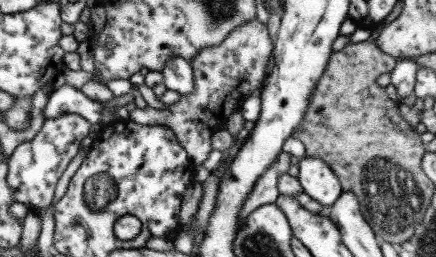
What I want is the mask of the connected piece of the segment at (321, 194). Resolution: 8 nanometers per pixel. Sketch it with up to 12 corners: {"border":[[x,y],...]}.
{"border":[[319,158],[299,160],[303,192],[324,207],[342,193],[335,172]]}

